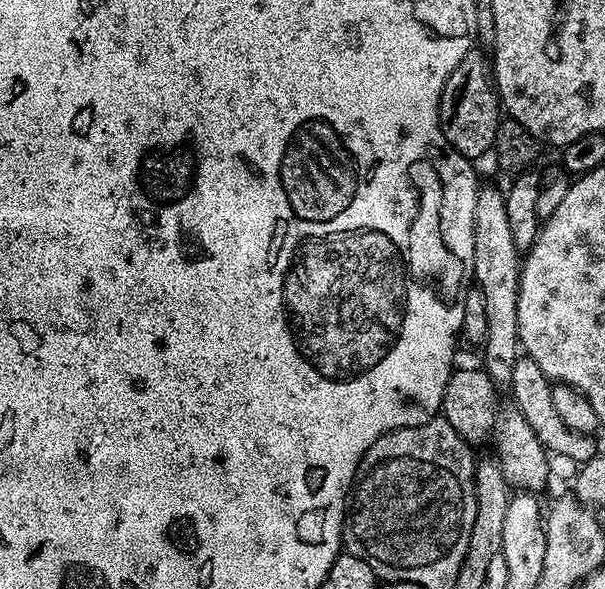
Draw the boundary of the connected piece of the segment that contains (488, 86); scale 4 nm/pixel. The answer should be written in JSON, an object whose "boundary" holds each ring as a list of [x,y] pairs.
{"boundary":[[[486,52],[467,53],[465,59],[453,67],[443,88],[439,100],[439,129],[462,157],[476,159],[492,152],[500,120],[501,102],[495,90],[492,62]]]}

